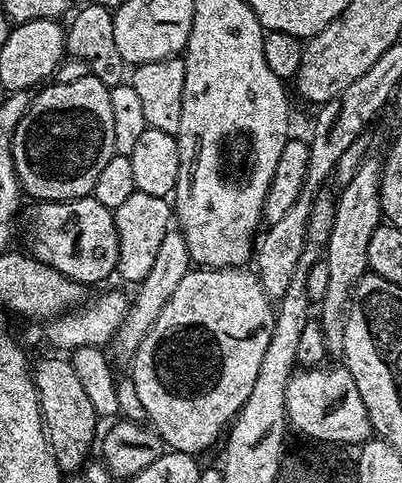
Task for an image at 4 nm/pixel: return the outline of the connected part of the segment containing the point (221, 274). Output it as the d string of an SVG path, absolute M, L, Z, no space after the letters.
M245 267L191 269L179 281L175 293L171 293L171 301L163 305L163 313L155 317L155 325L151 325L147 337L143 337L143 345L133 354L131 364L135 390L146 409L147 420L169 451L197 457L226 434L247 401L255 377L259 377L263 353L271 345L274 314L274 304L271 299L269 303L264 285Z

